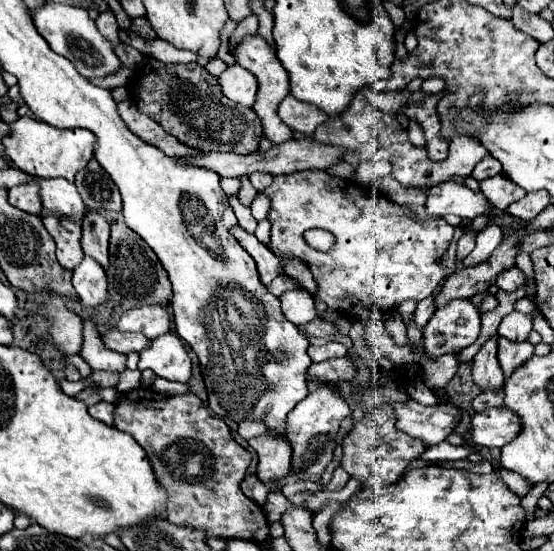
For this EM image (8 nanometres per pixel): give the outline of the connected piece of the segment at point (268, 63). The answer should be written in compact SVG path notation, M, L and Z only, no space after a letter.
M254 33L254 35L248 35L240 41L240 45L236 47L234 51L234 57L236 57L236 63L246 67L250 73L256 75L258 79L258 95L256 95L256 103L254 103L254 111L258 113L260 121L262 121L262 127L264 127L264 135L272 141L272 143L282 143L282 141L288 141L288 137L292 137L292 131L290 127L278 117L278 105L280 101L290 93L290 81L288 81L288 73L284 71L280 59L276 57L274 53L276 49L260 35L260 33Z

